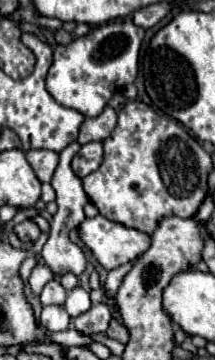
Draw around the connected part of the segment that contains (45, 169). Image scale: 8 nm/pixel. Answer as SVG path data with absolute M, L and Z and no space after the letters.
M38 149L38 151L26 151L26 159L32 165L36 177L42 183L48 183L58 167L58 159L60 155L56 151L48 151L48 149Z

